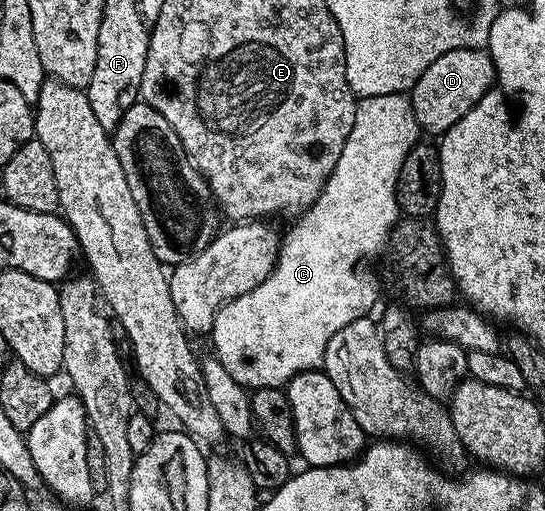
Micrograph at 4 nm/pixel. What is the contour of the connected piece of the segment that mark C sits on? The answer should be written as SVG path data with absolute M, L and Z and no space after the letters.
M405 94L358 99L356 121L352 125L352 133L348 133L348 137L344 141L344 149L340 153L340 161L336 161L336 169L332 169L328 181L323 185L322 192L316 197L314 204L297 216L296 222L298 224L287 235L284 235L278 248L278 260L274 262L274 268L268 273L264 281L260 281L260 285L256 285L256 289L252 289L240 297L228 301L218 310L218 316L214 318L214 330L212 332L212 338L214 338L213 354L224 365L224 369L228 369L228 373L241 387L247 389L257 389L259 387L285 388L292 377L296 377L305 371L319 370L324 364L324 353L328 349L328 341L332 341L332 337L336 337L336 333L340 333L340 329L344 329L344 325L348 325L354 319L367 318L371 314L370 310L373 309L374 302L378 299L378 287L374 284L373 273L366 268L366 262L381 247L383 250L387 246L390 232L394 230L394 225L400 218L398 210L398 174L400 173L400 165L407 153L414 148L415 143L419 142L419 139L420 128L416 117L412 113L409 98Z

